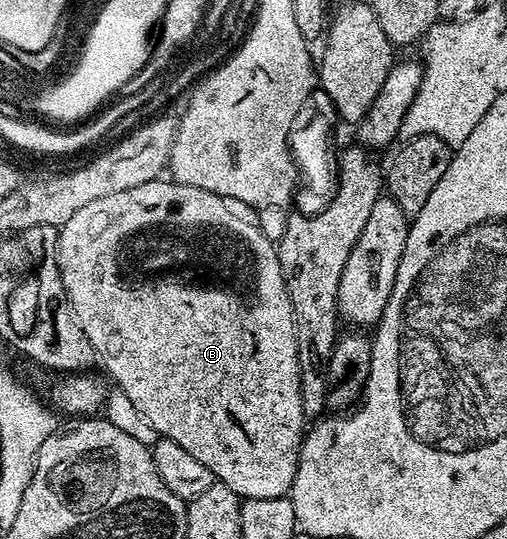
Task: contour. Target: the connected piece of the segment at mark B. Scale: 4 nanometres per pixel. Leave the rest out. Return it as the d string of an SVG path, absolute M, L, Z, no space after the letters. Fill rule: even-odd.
M157 179L150 183L138 183L138 187L130 187L127 191L118 191L118 195L106 195L106 199L102 199L100 202L86 203L86 207L81 207L80 210L74 211L74 215L70 215L70 219L66 219L66 223L59 226L56 234L56 262L58 263L58 271L62 275L62 287L66 287L68 302L71 303L72 309L76 313L76 318L82 327L82 331L86 331L86 339L90 339L90 343L94 347L97 358L102 362L102 365L104 361L105 371L103 370L103 372L109 378L112 376L116 380L114 382L115 388L120 389L126 395L126 399L130 399L130 403L134 403L134 407L138 407L138 411L142 411L146 423L150 423L150 427L154 427L154 431L163 440L173 441L182 447L186 447L186 451L190 451L190 455L194 455L194 459L198 459L198 463L203 463L205 467L210 467L215 480L221 481L226 487L230 487L230 491L234 491L242 499L274 499L275 497L285 496L291 490L294 483L294 475L296 474L296 464L300 458L300 443L304 440L306 432L306 418L304 416L304 408L302 407L302 395L300 394L298 343L294 335L294 311L290 307L290 295L286 291L286 283L282 279L282 267L280 266L280 260L276 251L277 246L269 241L268 236L261 231L255 209L251 209L246 203L242 203L242 199L214 195L214 191L202 191L201 188L178 184L171 179ZM104 211L110 211L110 233L116 235L116 241L120 241L120 247L122 247L120 251L124 255L124 289L120 289L120 285L116 285L116 277L112 277L112 261L108 261L108 257L96 257L96 261L92 261L92 217L104 217ZM142 255L146 255L152 261L128 261L128 257L142 257Z

